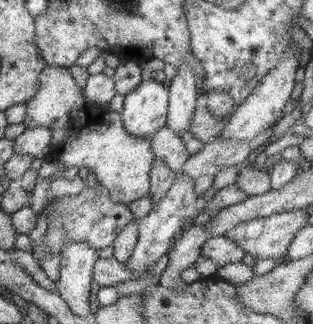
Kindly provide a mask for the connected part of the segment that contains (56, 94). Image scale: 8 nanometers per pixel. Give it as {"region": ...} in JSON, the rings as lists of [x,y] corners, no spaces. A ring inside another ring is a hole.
{"region":[[[47,66],[43,69],[39,82],[41,82],[41,89],[37,90],[35,97],[24,103],[26,115],[22,123],[26,128],[43,126],[51,129],[51,148],[57,151],[55,159],[60,161],[65,169],[87,167],[107,188],[113,201],[130,204],[132,201],[139,201],[147,195],[150,190],[150,171],[156,159],[151,150],[150,139],[129,135],[124,126],[122,115],[112,111],[108,104],[89,103],[85,99],[81,87],[71,76],[69,69]]]}

